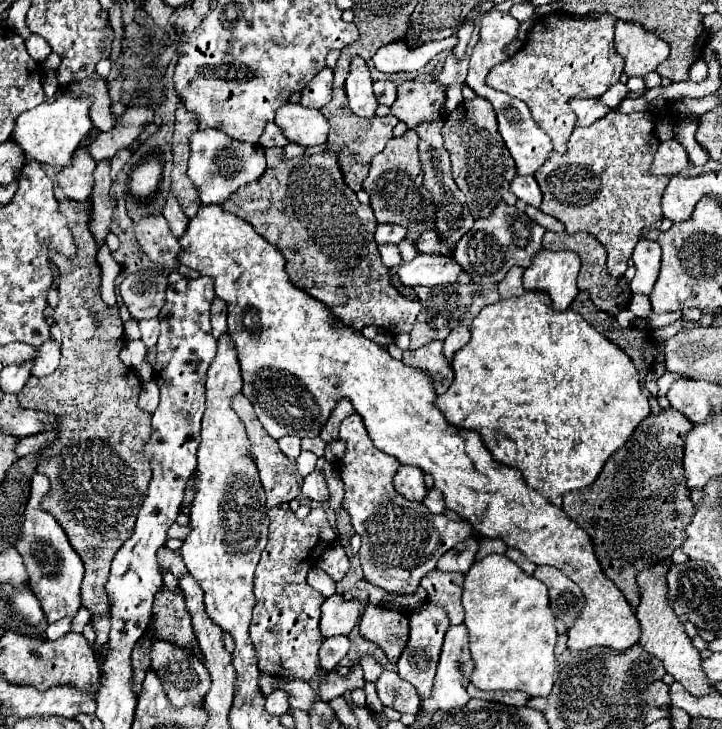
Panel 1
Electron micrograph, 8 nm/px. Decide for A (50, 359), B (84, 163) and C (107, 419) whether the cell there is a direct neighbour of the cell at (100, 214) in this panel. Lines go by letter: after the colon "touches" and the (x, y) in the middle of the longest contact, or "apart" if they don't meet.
A: apart
B: touches (93, 181)
C: touches (89, 225)

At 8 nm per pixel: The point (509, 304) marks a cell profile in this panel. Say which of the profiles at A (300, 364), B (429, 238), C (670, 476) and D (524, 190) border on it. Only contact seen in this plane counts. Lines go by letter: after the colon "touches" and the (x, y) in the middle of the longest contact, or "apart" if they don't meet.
A: touches (490, 451)
B: apart
C: touches (609, 457)
D: apart

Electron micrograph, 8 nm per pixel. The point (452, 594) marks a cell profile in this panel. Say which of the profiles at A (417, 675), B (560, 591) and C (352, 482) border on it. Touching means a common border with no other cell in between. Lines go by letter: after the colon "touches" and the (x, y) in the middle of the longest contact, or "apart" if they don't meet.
A: touches (437, 604)
B: apart
C: touches (425, 575)

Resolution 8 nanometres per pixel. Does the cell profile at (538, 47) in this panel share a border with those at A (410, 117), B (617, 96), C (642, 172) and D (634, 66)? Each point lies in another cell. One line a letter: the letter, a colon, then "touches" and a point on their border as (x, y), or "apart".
A: apart
B: touches (609, 87)
C: touches (567, 143)
D: touches (614, 48)

